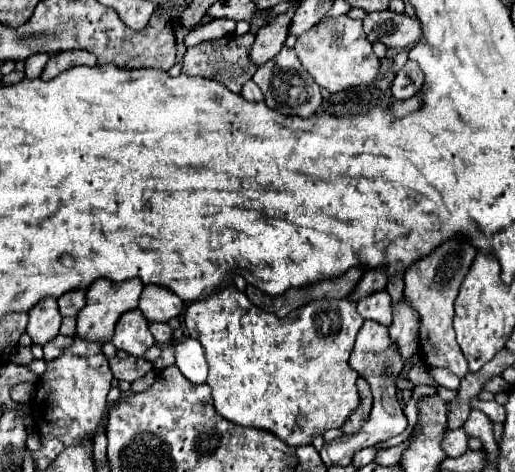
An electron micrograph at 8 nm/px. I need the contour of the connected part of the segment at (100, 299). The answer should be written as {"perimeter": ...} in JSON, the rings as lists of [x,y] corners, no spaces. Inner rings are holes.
{"perimeter":[[[97,279],[89,285],[87,289],[87,303],[77,315],[77,335],[87,339],[87,341],[111,341],[113,329],[117,319],[127,313],[129,309],[135,309],[139,303],[143,283],[139,279],[129,279],[129,281],[109,281],[109,279]]]}

